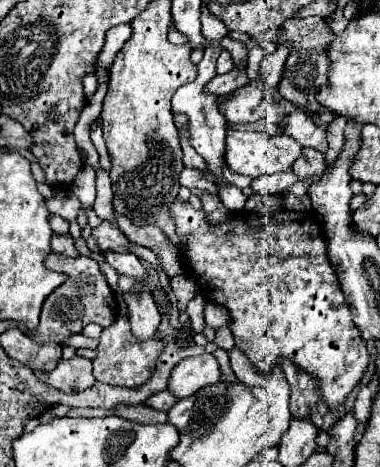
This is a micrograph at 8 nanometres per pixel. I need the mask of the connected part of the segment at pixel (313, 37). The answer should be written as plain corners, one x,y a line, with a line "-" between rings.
308,17
302,21
296,19
288,19
284,23
284,31
278,33
278,43
290,41
292,43
292,53
286,59
286,67
284,67
284,75
280,81
280,95
288,101
292,101
298,109
306,111
308,117
318,125
318,127
328,127
334,121
334,113
324,109
318,101
316,101
316,91
320,91
322,85
328,83
328,55
326,49
330,47
334,35
330,33
326,21
322,17

